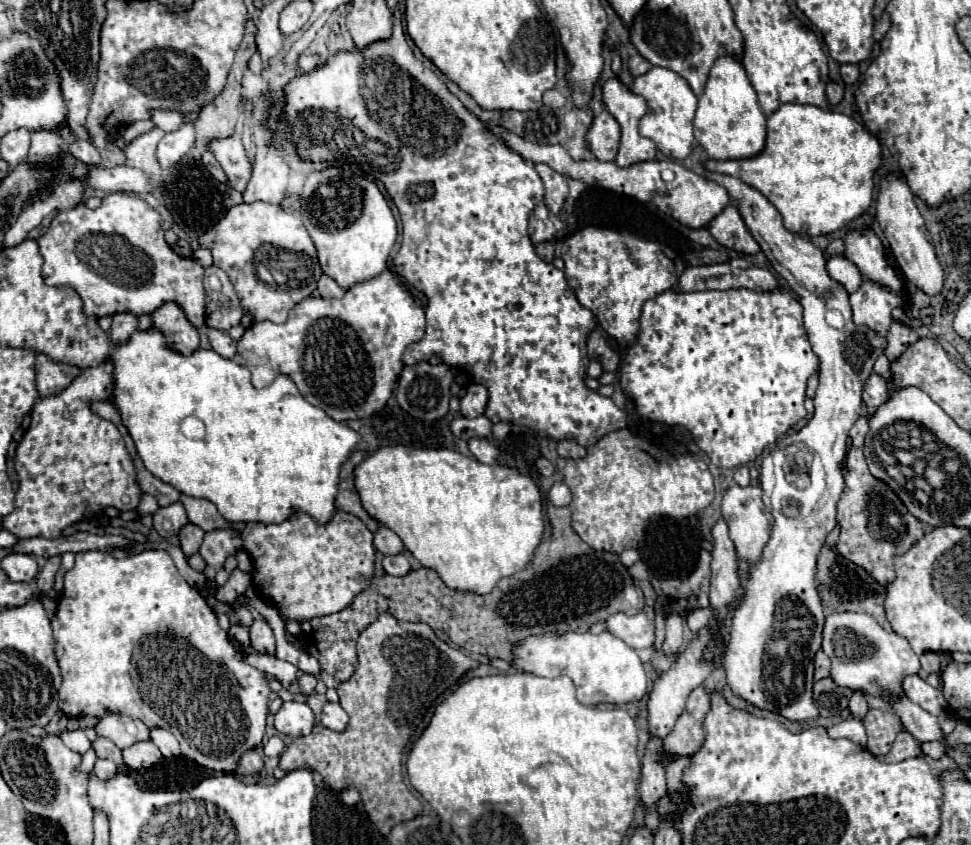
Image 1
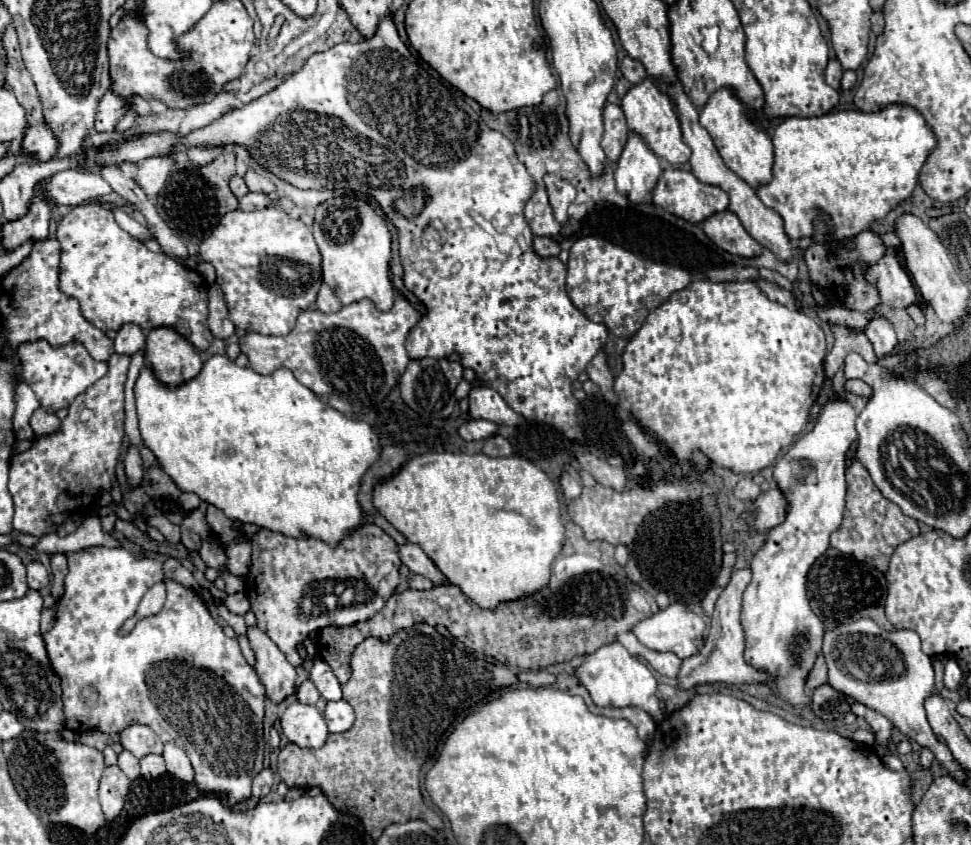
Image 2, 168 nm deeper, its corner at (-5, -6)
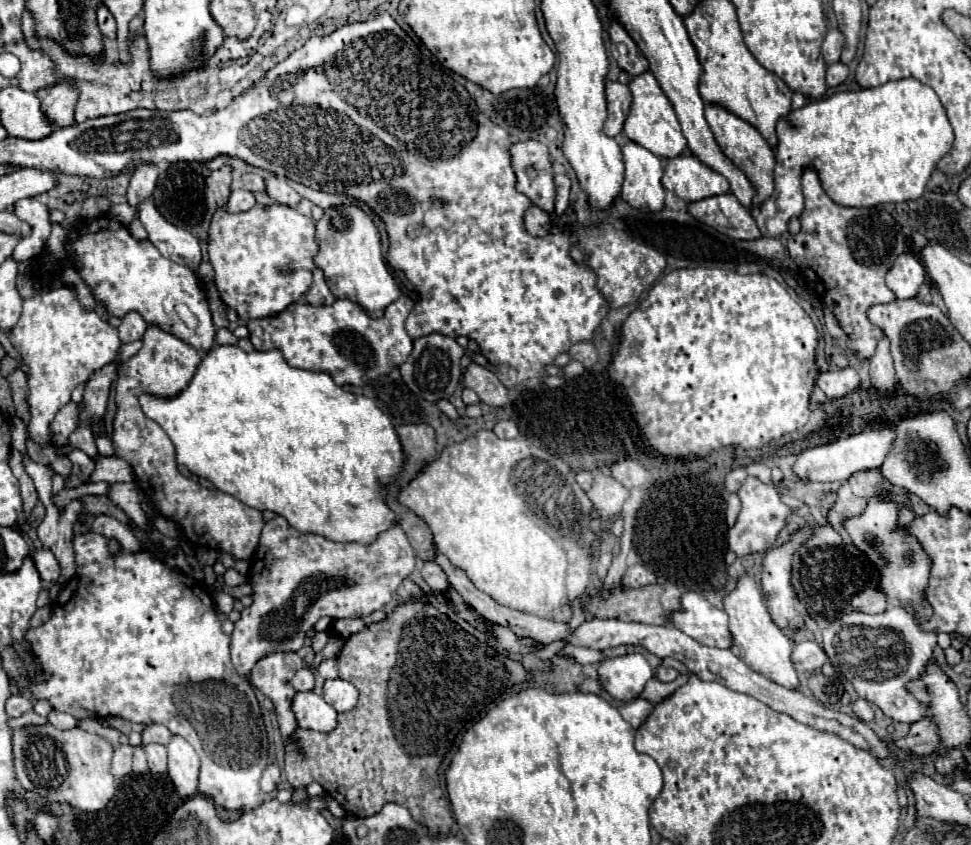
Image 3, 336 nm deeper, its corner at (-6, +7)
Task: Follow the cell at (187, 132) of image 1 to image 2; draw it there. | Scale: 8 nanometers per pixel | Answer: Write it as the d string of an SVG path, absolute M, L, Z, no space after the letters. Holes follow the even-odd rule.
M146 159L146 163L138 165L138 169L134 173L134 181L144 189L144 193L148 197L154 197L164 187L170 167L174 163L176 163L176 159Z

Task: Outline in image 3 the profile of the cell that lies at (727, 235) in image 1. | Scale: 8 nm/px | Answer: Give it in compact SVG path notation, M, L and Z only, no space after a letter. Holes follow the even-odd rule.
M733 194L709 196L705 200L689 204L689 214L699 222L719 230L721 234L735 240L757 240L761 232L751 216Z

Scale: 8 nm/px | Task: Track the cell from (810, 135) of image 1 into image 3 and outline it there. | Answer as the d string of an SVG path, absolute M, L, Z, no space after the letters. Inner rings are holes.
M915 78L887 82L877 88L857 90L857 92L837 92L823 100L805 104L799 110L793 110L789 116L783 116L777 122L777 166L775 166L775 192L767 198L759 216L755 216L757 226L763 236L781 236L787 232L787 224L793 216L803 212L803 194L801 194L801 176L803 170L813 168L819 174L821 186L827 196L847 208L871 208L887 202L907 202L923 194L925 184L935 170L935 162L943 158L953 144L953 130L945 116L945 108L937 94L921 84Z

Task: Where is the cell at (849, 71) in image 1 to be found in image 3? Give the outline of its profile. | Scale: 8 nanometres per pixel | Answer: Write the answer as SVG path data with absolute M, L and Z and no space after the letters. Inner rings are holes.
M843 62L831 64L831 66L827 68L827 84L829 84L831 88L833 88L833 86L839 86L839 84L847 78L847 74L849 74L847 64L843 64Z

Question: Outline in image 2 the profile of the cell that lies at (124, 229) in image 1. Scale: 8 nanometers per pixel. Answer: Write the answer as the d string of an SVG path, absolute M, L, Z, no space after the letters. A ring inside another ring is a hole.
M98 203L74 207L58 225L56 233L62 249L60 259L60 287L66 295L74 295L80 301L82 315L102 331L118 331L126 323L142 327L144 333L156 327L172 327L184 339L188 339L198 351L206 351L212 343L212 333L206 327L208 303L206 303L206 281L194 271L176 263L166 255L156 255L144 247L138 239L128 235L114 221L112 211L106 211Z

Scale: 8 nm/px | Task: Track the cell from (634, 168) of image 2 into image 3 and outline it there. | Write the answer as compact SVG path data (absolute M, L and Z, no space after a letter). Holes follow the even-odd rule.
M631 140L621 146L621 152L625 162L621 198L635 208L647 208L651 212L661 210L665 206L665 190L661 186L661 158Z

